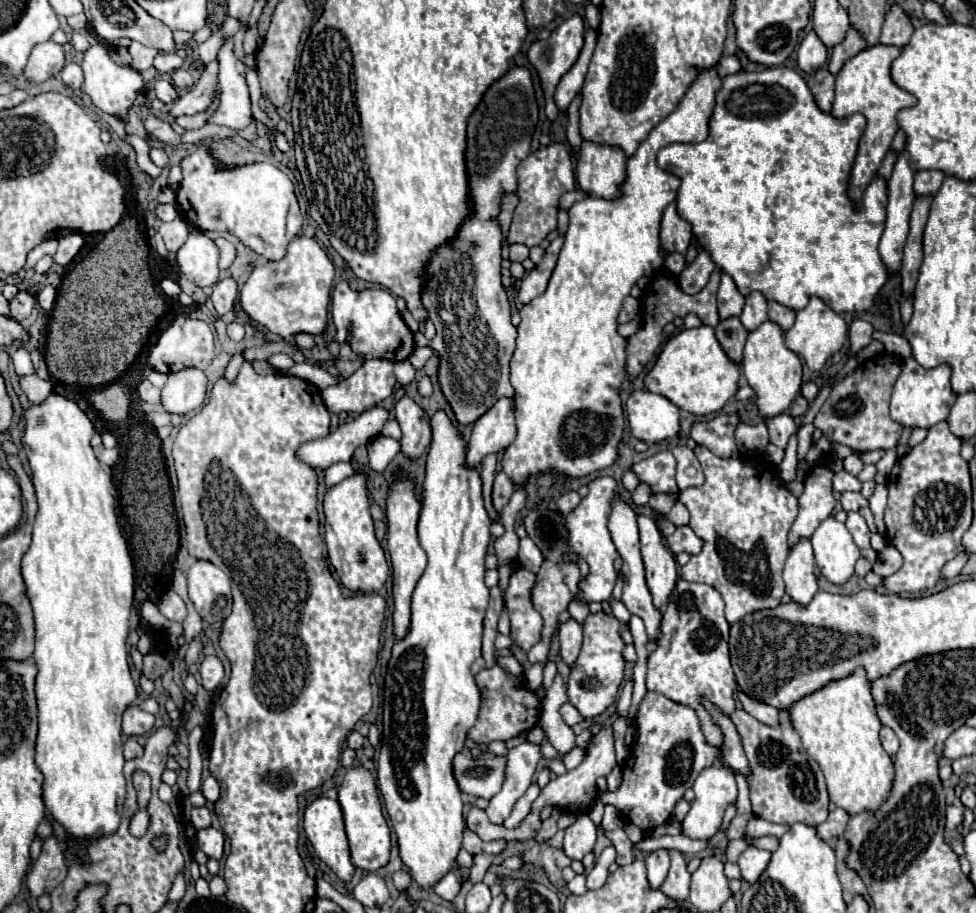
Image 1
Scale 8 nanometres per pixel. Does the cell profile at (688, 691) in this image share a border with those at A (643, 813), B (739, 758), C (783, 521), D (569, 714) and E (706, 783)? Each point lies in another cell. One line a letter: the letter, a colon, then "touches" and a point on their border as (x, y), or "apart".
A: touches (692, 708)
B: touches (712, 720)
C: touches (714, 588)
D: apart
E: apart

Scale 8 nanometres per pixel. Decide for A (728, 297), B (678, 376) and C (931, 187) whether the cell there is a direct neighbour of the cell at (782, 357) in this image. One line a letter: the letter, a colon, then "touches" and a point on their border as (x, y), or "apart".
A: apart
B: touches (741, 371)
C: apart

